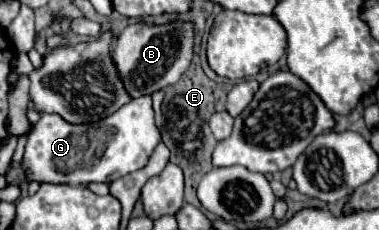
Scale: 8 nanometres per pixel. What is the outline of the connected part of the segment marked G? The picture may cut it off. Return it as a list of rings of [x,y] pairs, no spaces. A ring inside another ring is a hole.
[[[148,95],[132,99],[128,105],[96,121],[94,125],[92,123],[72,125],[60,119],[60,115],[44,113],[28,133],[22,171],[28,183],[36,181],[74,187],[88,183],[112,183],[132,171],[146,167],[158,143],[160,131],[154,125],[154,111]]]

